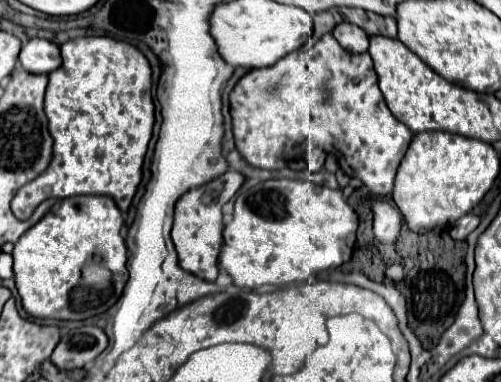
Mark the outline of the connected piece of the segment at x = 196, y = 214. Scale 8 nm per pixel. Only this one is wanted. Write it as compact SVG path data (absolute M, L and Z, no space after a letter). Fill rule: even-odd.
M227 171L225 175L213 179L211 183L187 191L175 205L175 223L171 231L171 239L175 243L179 265L193 273L195 277L201 277L205 281L215 281L219 275L217 269L217 257L223 243L223 213L221 205L225 205L245 183L245 177L239 171Z

